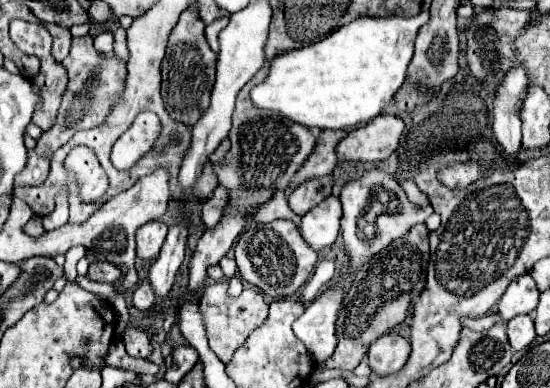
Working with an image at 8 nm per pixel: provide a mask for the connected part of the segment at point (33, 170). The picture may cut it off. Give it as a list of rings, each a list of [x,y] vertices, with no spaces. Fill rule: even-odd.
[[[90,34],[82,38],[72,38],[70,54],[62,60],[62,66],[68,72],[68,86],[62,96],[62,104],[58,108],[58,118],[50,130],[42,132],[42,136],[36,142],[36,148],[28,150],[28,162],[26,162],[26,168],[16,176],[16,186],[40,186],[48,176],[50,158],[54,150],[66,144],[78,130],[100,126],[108,116],[114,104],[114,98],[120,94],[124,86],[126,62],[120,60],[116,54],[114,56],[100,54],[94,48],[94,38]]]

